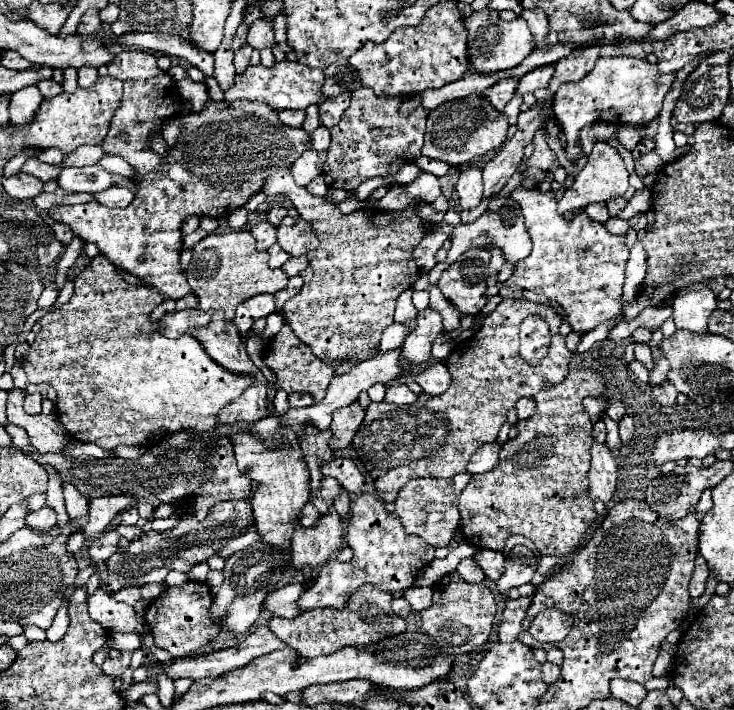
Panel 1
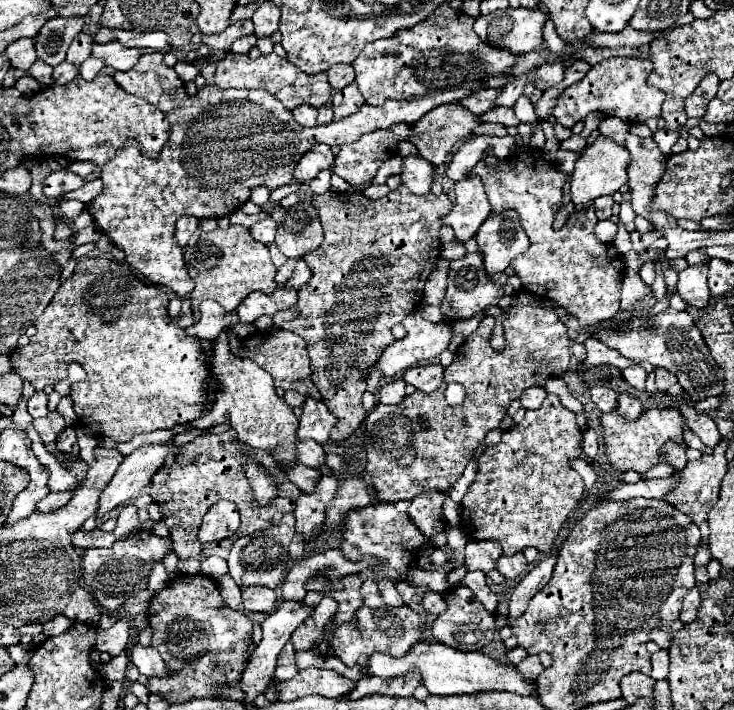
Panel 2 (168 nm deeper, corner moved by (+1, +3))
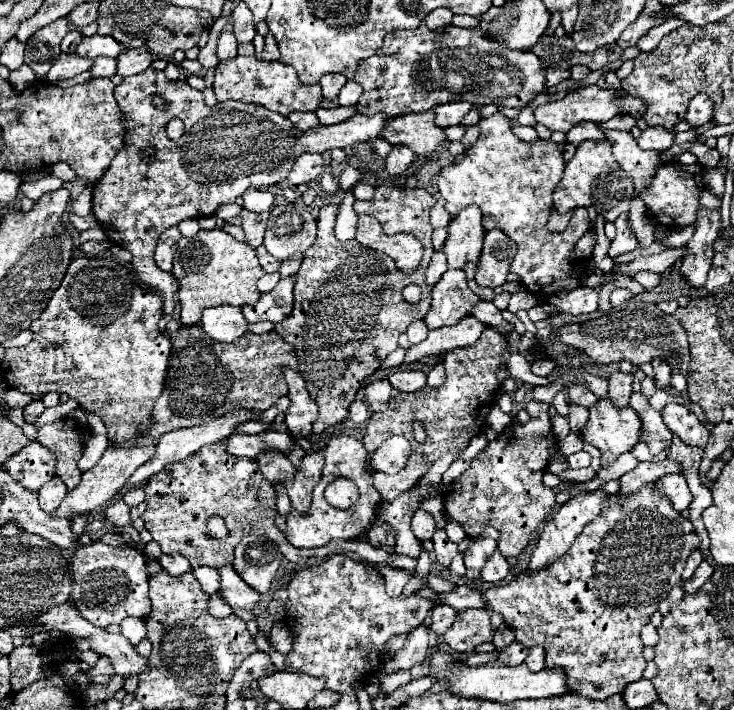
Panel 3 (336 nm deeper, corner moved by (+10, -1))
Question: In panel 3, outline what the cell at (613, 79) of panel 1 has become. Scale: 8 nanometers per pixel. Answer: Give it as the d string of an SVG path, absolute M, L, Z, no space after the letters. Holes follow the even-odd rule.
M590 84L590 86L578 88L574 92L568 92L562 100L542 104L534 110L534 116L540 124L548 126L550 130L558 130L558 132L568 132L574 124L584 122L584 120L602 122L602 120L610 120L618 114L630 114L632 118L642 118L644 116L644 100L638 100L636 96L628 96L624 90L600 88L598 84Z

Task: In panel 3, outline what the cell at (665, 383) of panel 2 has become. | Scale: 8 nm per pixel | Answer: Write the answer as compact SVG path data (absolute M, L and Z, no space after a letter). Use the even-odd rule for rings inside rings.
M652 360L652 366L654 366L654 384L656 384L656 388L668 386L670 380L672 380L672 372L670 372L668 364L664 360Z

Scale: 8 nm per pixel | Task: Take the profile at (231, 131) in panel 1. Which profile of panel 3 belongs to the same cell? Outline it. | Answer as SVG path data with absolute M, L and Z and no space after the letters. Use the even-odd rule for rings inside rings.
M148 68L148 72L140 72L136 76L128 76L114 88L114 98L120 104L120 108L128 114L128 148L124 152L118 152L118 156L110 162L108 170L104 176L94 184L92 190L92 212L100 224L100 228L106 232L108 240L112 244L120 244L132 254L132 266L140 280L150 286L160 290L166 298L174 296L178 292L178 280L172 276L172 272L166 272L156 266L154 262L154 248L160 238L160 234L170 228L180 224L186 218L206 218L214 216L218 206L222 204L232 204L238 196L242 196L248 188L268 188L274 186L282 180L286 180L294 160L304 154L304 152L326 152L332 148L342 148L348 150L352 144L360 140L374 140L380 136L384 124L388 124L390 118L386 116L362 116L354 114L346 122L332 124L332 126L316 126L312 130L300 132L294 128L294 124L272 110L260 108L258 104L244 104L238 100L226 100L218 102L216 106L206 106L202 92L190 88L184 80L166 80L162 70ZM150 94L160 94L168 108L166 110L156 110L150 102ZM172 116L178 116L184 122L184 134L178 140L170 140L166 136L166 124ZM152 144L156 148L156 160L154 162L144 162L142 160L142 150Z

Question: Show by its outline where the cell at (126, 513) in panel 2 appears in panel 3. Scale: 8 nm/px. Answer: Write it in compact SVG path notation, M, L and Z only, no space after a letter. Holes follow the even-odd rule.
M116 500L110 506L106 506L104 516L106 516L106 522L112 524L114 528L122 528L122 526L128 526L132 522L130 520L130 508L126 506L124 500Z

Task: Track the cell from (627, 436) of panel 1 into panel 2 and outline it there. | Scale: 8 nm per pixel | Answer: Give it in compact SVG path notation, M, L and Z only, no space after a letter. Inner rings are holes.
M621 392L619 398L617 398L617 412L621 412L621 416L633 420L643 412L643 406L635 396L631 396L627 392Z

